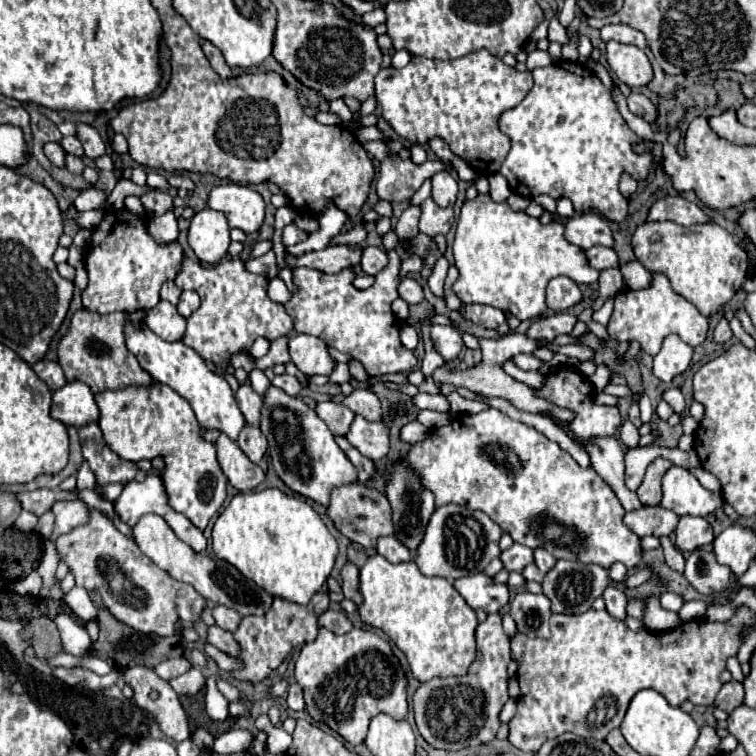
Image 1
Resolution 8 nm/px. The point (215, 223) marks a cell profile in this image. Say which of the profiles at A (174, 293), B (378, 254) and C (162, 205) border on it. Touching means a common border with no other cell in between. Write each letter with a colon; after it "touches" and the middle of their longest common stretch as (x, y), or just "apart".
A: apart
B: apart
C: apart

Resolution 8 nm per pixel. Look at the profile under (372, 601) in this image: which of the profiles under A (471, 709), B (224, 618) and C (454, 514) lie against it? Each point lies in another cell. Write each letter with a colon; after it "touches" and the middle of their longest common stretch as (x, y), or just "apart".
A: touches (468, 667)
B: apart
C: touches (431, 575)

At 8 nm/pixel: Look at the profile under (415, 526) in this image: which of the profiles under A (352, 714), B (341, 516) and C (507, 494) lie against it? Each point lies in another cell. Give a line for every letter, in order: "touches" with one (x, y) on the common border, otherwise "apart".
A: apart
B: touches (391, 512)
C: touches (425, 487)

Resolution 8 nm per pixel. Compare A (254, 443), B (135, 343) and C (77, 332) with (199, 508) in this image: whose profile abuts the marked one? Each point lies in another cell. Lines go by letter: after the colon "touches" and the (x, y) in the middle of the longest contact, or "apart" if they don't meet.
A: apart
B: touches (186, 400)
C: touches (126, 387)

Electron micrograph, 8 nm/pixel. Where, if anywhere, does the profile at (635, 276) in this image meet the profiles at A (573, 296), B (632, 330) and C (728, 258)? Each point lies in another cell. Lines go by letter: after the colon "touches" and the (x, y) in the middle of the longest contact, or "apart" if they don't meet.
A: apart
B: touches (641, 288)
C: touches (642, 264)

